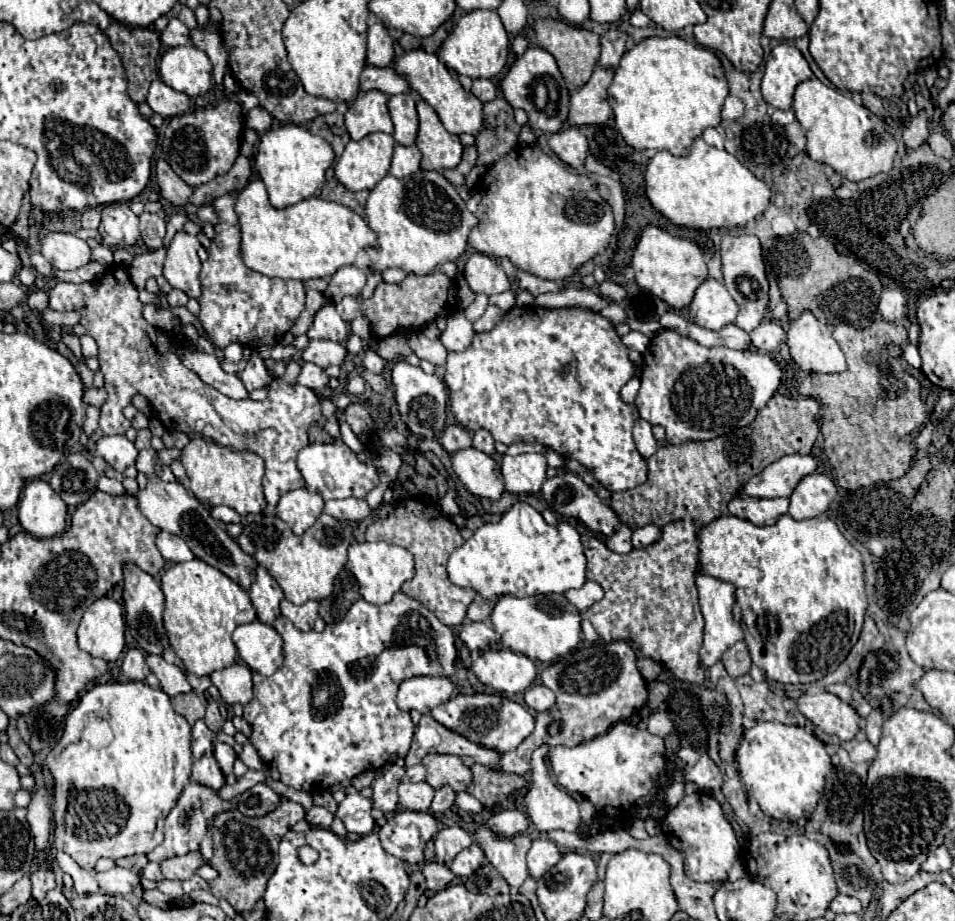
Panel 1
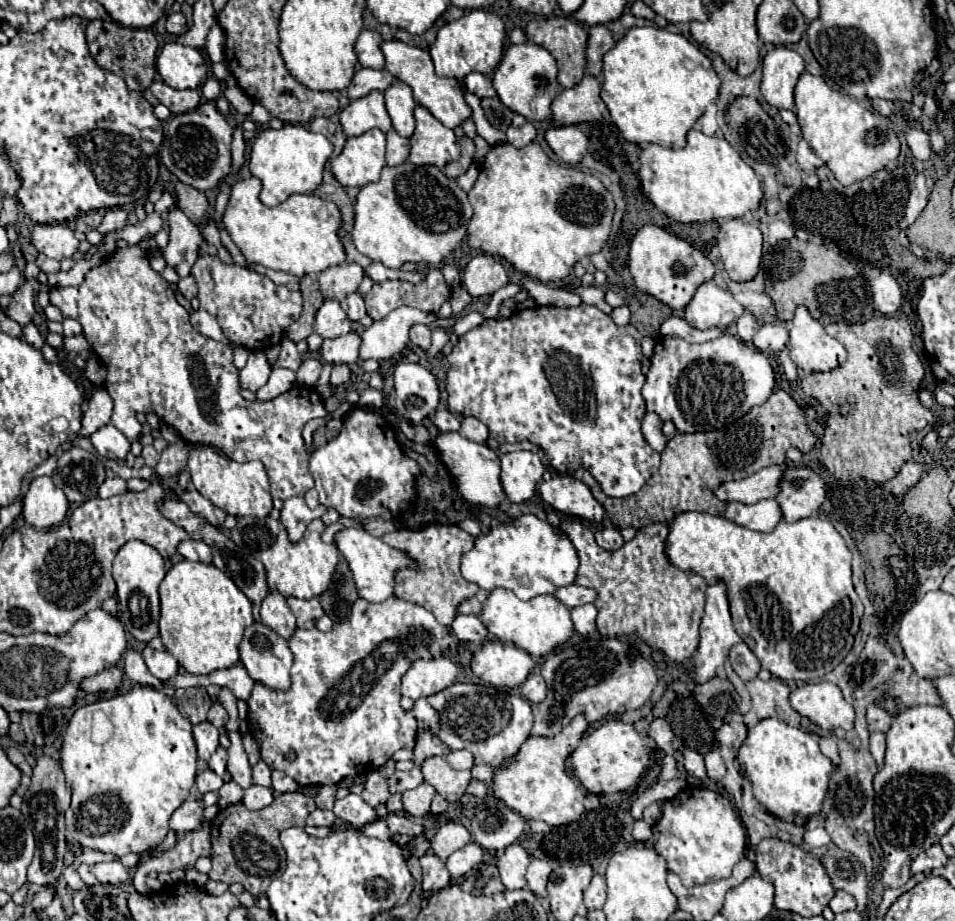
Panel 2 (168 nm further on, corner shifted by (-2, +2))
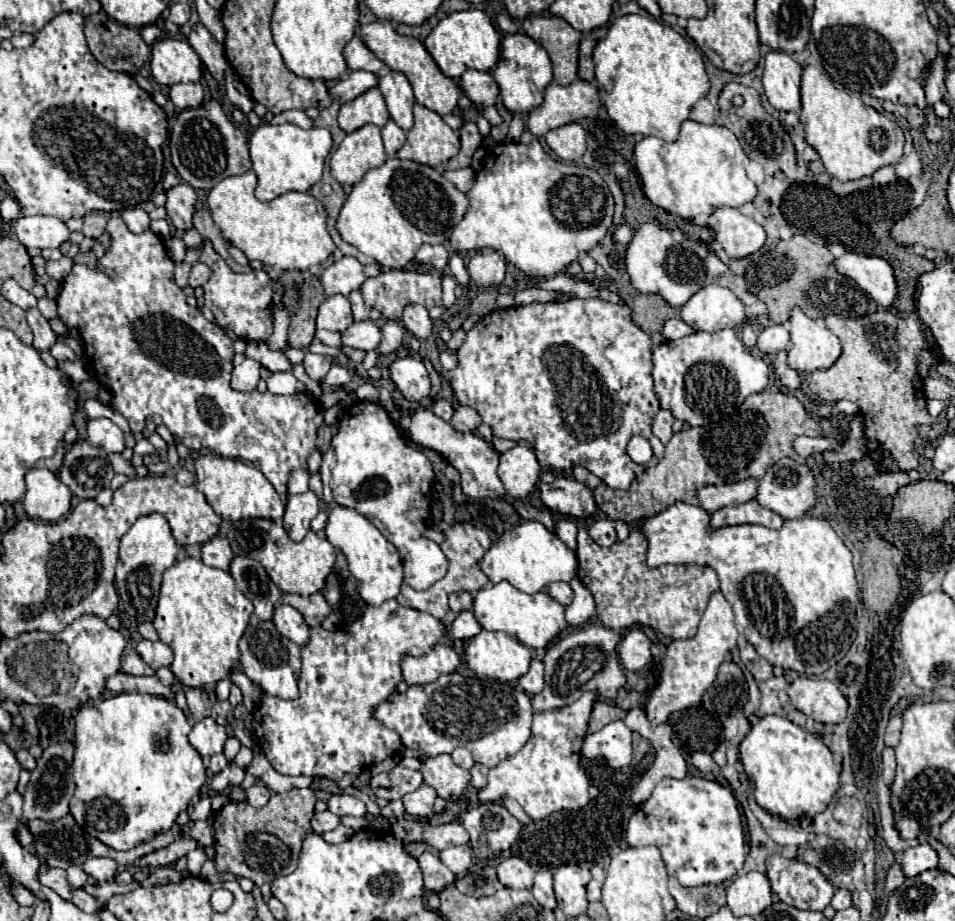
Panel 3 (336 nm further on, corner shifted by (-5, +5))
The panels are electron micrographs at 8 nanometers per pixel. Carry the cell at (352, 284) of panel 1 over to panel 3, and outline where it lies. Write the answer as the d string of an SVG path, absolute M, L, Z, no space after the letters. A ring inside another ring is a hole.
M342 257L334 261L324 269L324 275L322 275L322 285L326 295L340 293L348 297L354 289L360 289L364 281L366 281L364 267L354 257Z

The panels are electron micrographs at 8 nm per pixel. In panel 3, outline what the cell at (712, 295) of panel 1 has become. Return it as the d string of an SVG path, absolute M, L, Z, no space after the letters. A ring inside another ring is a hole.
M710 283L682 307L682 319L698 331L716 333L726 327L742 325L746 315L742 301L730 289Z

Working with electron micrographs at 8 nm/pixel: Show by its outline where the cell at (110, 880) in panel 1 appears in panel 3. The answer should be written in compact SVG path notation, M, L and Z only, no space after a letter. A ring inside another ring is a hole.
M90 857L82 869L92 875L96 881L112 881L118 873L118 863L114 859L98 859L98 857Z

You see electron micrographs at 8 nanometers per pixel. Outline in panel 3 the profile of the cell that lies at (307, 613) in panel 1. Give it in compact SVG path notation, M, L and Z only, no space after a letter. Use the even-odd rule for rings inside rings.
M314 593L314 595L308 595L308 597L302 597L302 595L284 595L282 601L292 605L294 609L298 609L302 613L304 621L310 627L320 625L326 619L326 615L330 613L330 605L326 603L322 593Z

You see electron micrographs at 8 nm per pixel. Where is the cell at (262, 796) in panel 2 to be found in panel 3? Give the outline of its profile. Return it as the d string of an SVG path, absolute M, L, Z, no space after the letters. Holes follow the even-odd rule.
M254 783L250 789L246 789L246 801L252 807L264 807L270 801L270 789L264 783Z

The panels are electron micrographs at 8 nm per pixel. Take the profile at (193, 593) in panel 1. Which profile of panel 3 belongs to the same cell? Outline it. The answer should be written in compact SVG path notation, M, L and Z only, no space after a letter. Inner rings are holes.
M186 557L166 569L152 623L160 641L174 651L170 669L176 679L186 687L202 687L228 677L240 659L238 641L248 627L252 611L252 601L236 587L228 571L206 567L194 557Z

